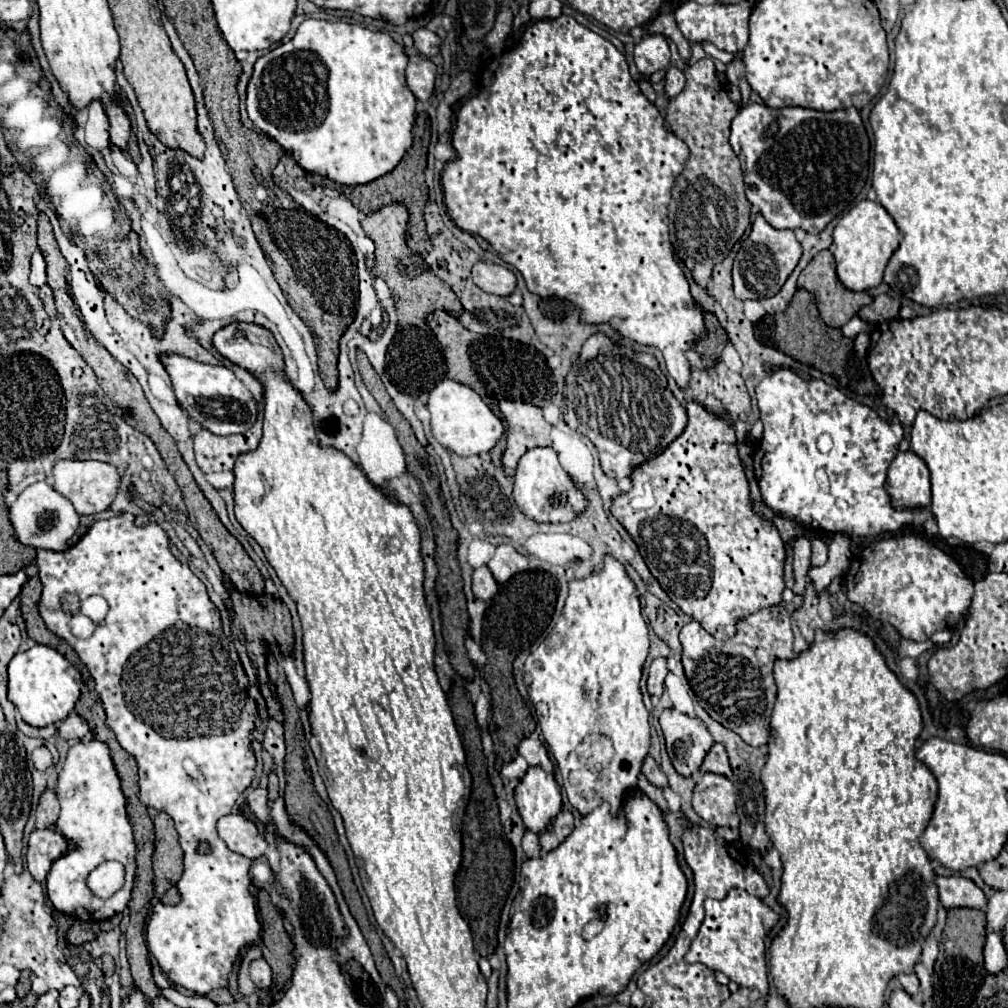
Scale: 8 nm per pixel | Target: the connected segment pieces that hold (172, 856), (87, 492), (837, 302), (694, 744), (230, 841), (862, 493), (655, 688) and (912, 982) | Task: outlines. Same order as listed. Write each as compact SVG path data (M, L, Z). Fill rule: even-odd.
M159 812L153 818L153 824L155 824L155 854L153 854L155 896L153 896L153 902L157 902L171 886L179 882L183 874L183 850L179 846L179 836L169 814Z
M57 460L53 476L55 476L55 490L65 498L69 498L79 514L97 514L107 510L119 488L117 470L111 464L95 460Z
M823 250L819 252L809 264L807 268L801 272L799 276L799 288L805 288L809 292L815 294L817 298L817 308L819 308L819 314L823 318L823 322L827 326L833 326L833 328L841 328L843 324L847 324L853 316L857 316L857 312L863 308L863 306L869 306L873 302L873 298L867 294L867 292L851 292L847 290L837 274L835 274L835 260L833 260L833 254L829 250Z
M675 708L663 710L659 724L667 742L667 754L681 776L691 776L713 746L707 726Z
M243 814L223 816L217 822L217 834L227 844L229 850L233 850L249 860L263 856L267 850L267 842L259 834L255 822L251 822Z
M779 368L769 374L757 386L757 402L759 402L759 418L763 422L763 438L759 450L755 452L755 478L761 488L763 502L783 518L795 520L805 528L821 528L831 534L847 534L847 536L877 536L883 532L895 532L907 524L923 526L933 518L929 506L923 508L907 508L897 510L891 504L891 496L885 490L887 470L895 454L899 452L899 442L903 438L901 424L885 422L875 410L869 406L845 396L835 386L823 380L805 382L789 368ZM827 432L833 438L833 450L829 454L821 454L815 446L817 438Z
M659 656L653 660L651 668L649 668L649 680L647 680L647 690L653 696L661 696L663 688L665 688L665 676L667 676L667 658Z
M899 974L897 980L903 986L903 990L907 990L911 996L917 994L917 990L919 990L919 978L917 978L917 974Z

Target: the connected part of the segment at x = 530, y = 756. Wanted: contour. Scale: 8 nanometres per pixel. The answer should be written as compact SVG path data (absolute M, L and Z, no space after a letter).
M529 736L519 744L519 754L531 764L541 766L545 772L553 772L553 762L549 758L549 752L545 744L539 740L539 736Z

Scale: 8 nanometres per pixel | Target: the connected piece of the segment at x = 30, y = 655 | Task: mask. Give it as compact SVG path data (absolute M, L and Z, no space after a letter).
M35 644L33 648L19 652L9 662L9 700L21 712L21 718L29 726L49 726L65 720L75 708L81 694L81 674L77 668L51 646Z

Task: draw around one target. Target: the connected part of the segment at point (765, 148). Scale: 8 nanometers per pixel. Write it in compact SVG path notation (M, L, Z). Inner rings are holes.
M747 104L739 108L731 122L729 144L737 154L745 174L745 194L773 228L803 228L819 234L835 216L845 212L869 174L869 138L857 108L819 112L809 108L769 108L765 104Z

